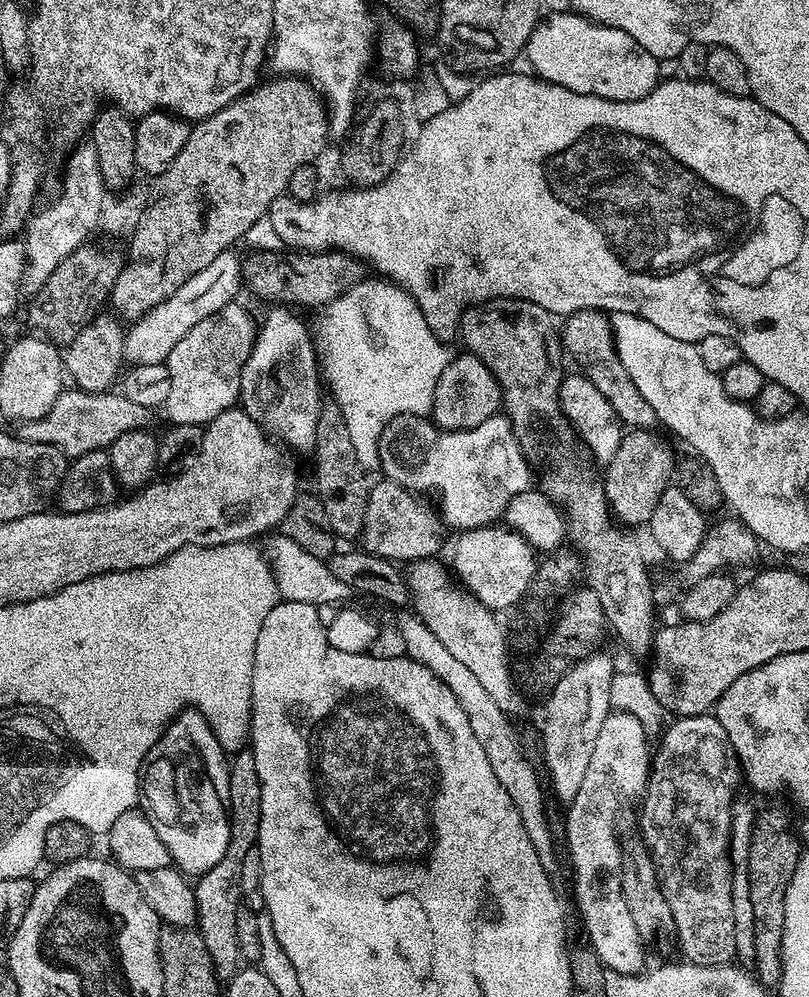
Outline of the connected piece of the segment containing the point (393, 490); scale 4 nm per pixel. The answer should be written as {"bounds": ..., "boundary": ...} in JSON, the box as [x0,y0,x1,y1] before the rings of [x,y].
{"bounds":[358,480,442,562],"boundary":[[[377,480],[377,484],[373,483],[369,487],[366,516],[358,537],[359,543],[364,543],[361,544],[363,551],[393,562],[429,559],[428,536],[432,540],[438,539],[439,528],[442,528],[437,513],[428,512],[427,506],[420,501],[423,499],[417,493],[406,491],[392,480]]]}

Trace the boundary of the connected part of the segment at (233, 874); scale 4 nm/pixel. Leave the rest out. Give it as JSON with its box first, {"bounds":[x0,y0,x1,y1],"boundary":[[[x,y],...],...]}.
{"bounds":[193,748,264,980],"boundary":[[[245,748],[235,753],[228,765],[227,794],[231,830],[227,853],[217,866],[212,866],[204,872],[193,887],[196,930],[203,939],[204,948],[211,956],[217,977],[222,980],[231,979],[240,964],[240,951],[235,933],[235,919],[240,900],[238,873],[246,854],[253,851],[257,842],[258,826],[263,823],[264,801],[252,750]]]}

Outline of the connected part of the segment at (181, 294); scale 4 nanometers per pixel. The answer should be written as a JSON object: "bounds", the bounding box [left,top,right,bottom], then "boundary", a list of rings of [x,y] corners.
{"bounds":[124,251,242,365],"boundary":[[[235,251],[220,252],[210,266],[198,270],[170,298],[166,298],[158,306],[154,306],[141,320],[135,321],[127,329],[124,338],[124,358],[129,365],[163,364],[167,361],[170,350],[186,338],[186,334],[198,322],[219,317],[220,312],[236,296],[240,284],[242,288],[242,260],[235,256]]]}

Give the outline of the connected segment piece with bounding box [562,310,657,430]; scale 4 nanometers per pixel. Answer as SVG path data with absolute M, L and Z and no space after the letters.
M589 310L587 312L573 312L571 316L563 321L564 336L562 335L562 348L565 353L568 352L581 364L583 371L586 373L588 380L598 389L606 398L606 402L610 402L610 406L616 411L617 421L621 425L627 426L632 430L648 430L651 424L657 423L654 410L644 398L638 394L638 390L634 386L634 382L630 382L626 370L622 370L622 366L618 362L616 354L616 344L612 341L612 328L610 320L605 313L599 310Z

